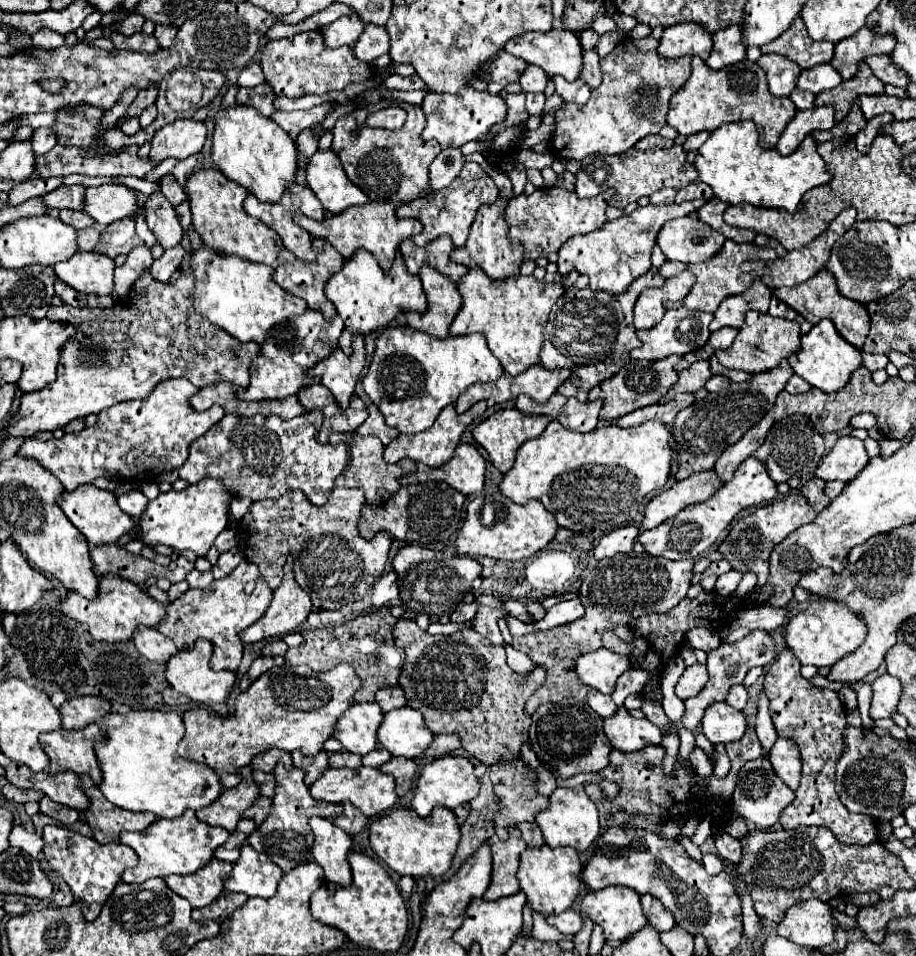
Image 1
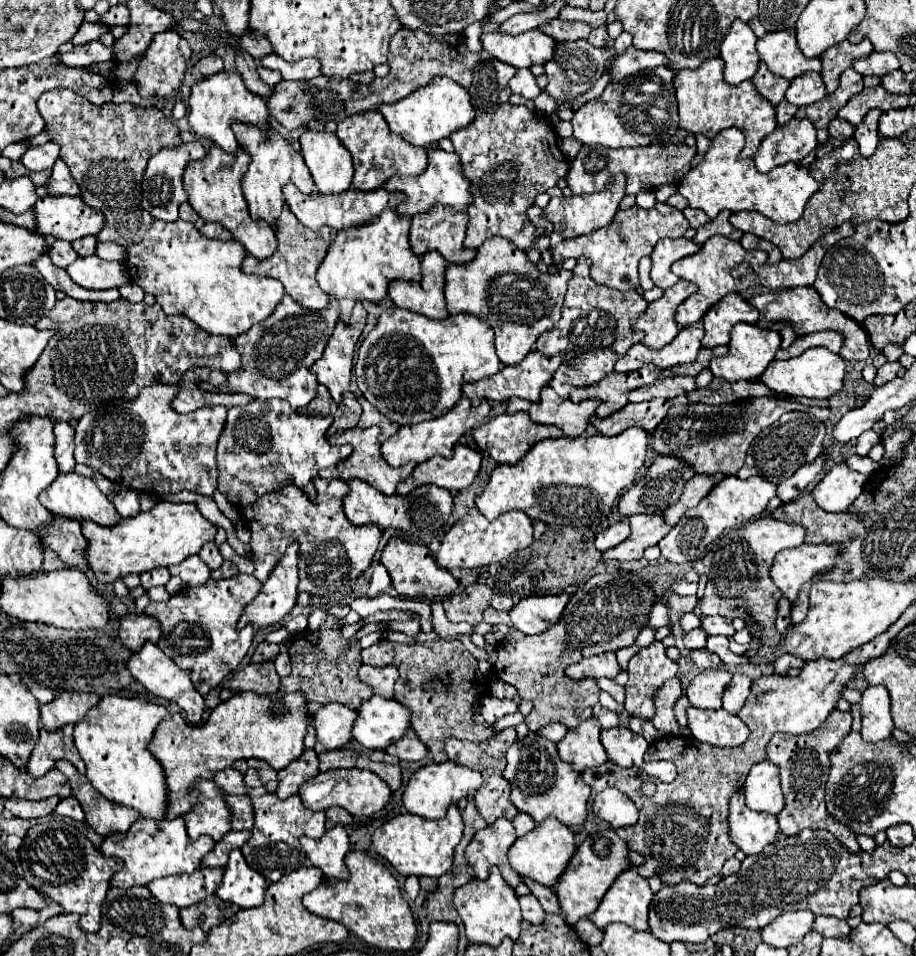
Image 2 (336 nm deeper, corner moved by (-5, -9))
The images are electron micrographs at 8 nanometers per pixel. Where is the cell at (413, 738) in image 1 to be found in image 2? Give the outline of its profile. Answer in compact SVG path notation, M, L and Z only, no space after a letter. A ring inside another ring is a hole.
M373 694L357 710L353 738L367 750L385 750L409 728L409 712L397 700Z

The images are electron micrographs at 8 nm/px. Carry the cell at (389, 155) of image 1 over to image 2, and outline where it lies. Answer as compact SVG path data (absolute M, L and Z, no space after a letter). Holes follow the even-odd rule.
M377 110L367 112L367 114L353 114L351 118L341 120L337 126L337 136L353 156L353 166L355 166L353 188L357 190L377 190L393 174L415 176L427 168L425 148L411 146L397 134L391 134L385 118Z

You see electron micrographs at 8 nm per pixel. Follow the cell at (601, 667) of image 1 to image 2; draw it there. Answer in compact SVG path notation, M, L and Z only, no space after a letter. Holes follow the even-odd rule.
M613 652L583 658L581 662L565 670L567 678L615 678L619 674L619 664Z

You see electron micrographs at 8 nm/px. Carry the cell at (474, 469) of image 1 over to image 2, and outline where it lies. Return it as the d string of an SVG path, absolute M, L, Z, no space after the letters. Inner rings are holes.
M457 444L449 460L443 456L435 456L423 464L417 464L411 476L397 486L397 494L409 494L421 484L435 484L447 488L449 492L459 492L475 480L479 466L481 454L463 444Z

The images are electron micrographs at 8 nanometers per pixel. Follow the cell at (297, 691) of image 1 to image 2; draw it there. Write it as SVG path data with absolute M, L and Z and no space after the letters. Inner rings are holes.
M233 694L227 702L221 702L205 724L191 726L181 714L173 714L163 720L153 740L149 742L151 754L163 766L167 778L167 820L177 818L191 810L197 802L197 794L189 792L193 780L211 780L217 772L229 768L239 758L259 758L281 770L287 762L293 762L303 752L303 736L309 726L307 722L307 700L303 694Z

